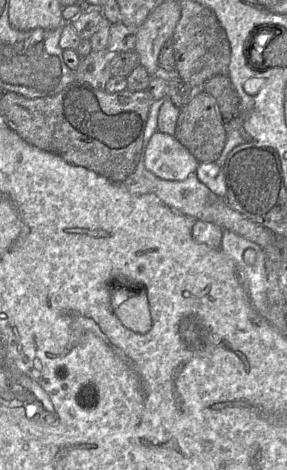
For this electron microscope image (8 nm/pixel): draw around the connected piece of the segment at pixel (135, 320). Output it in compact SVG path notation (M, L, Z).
M145 289L125 295L117 293L112 300L115 303L119 300L120 304L114 308L114 312L127 329L139 334L144 334L151 329L152 319Z

